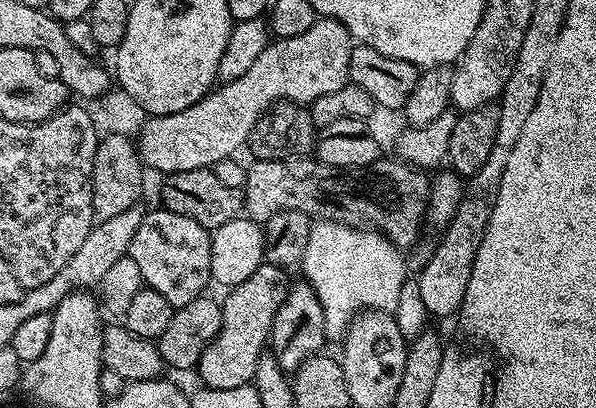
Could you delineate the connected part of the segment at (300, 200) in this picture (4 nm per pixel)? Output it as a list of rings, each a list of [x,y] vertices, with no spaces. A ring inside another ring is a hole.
[[[314,156],[251,161],[246,170],[245,217],[264,224],[276,212],[304,212],[314,220],[376,230],[399,248],[413,247],[427,221],[431,175],[409,162],[385,158],[361,170],[332,168]]]

